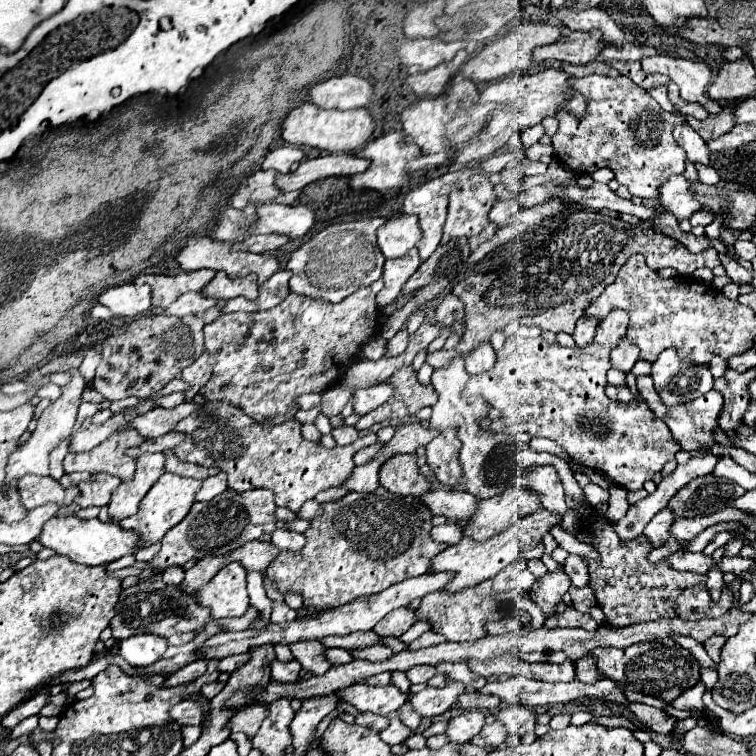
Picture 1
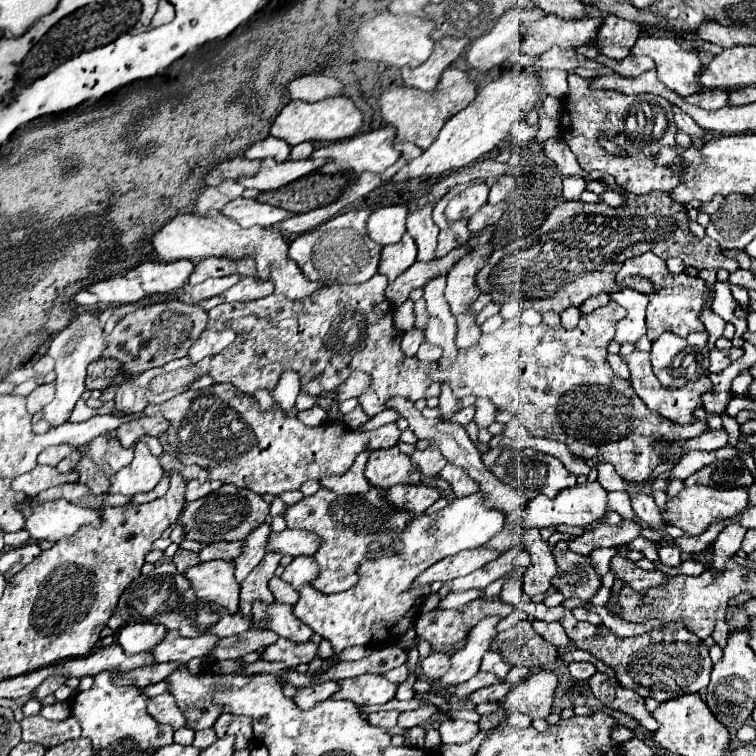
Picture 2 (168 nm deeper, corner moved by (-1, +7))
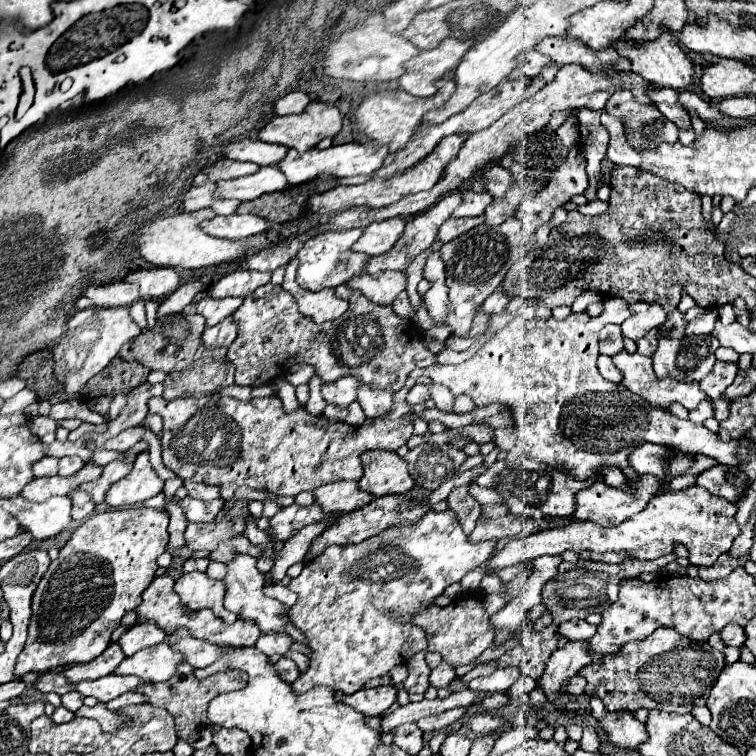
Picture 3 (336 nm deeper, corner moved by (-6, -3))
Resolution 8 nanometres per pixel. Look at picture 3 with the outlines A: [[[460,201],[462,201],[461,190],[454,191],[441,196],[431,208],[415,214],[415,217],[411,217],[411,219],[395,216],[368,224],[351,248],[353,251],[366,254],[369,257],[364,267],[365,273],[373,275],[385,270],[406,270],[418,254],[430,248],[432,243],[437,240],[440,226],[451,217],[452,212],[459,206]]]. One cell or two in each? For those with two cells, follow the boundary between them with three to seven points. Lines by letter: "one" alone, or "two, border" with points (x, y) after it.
A: two, border (407, 219), (403, 230), (391, 248), (378, 255), (369, 257)

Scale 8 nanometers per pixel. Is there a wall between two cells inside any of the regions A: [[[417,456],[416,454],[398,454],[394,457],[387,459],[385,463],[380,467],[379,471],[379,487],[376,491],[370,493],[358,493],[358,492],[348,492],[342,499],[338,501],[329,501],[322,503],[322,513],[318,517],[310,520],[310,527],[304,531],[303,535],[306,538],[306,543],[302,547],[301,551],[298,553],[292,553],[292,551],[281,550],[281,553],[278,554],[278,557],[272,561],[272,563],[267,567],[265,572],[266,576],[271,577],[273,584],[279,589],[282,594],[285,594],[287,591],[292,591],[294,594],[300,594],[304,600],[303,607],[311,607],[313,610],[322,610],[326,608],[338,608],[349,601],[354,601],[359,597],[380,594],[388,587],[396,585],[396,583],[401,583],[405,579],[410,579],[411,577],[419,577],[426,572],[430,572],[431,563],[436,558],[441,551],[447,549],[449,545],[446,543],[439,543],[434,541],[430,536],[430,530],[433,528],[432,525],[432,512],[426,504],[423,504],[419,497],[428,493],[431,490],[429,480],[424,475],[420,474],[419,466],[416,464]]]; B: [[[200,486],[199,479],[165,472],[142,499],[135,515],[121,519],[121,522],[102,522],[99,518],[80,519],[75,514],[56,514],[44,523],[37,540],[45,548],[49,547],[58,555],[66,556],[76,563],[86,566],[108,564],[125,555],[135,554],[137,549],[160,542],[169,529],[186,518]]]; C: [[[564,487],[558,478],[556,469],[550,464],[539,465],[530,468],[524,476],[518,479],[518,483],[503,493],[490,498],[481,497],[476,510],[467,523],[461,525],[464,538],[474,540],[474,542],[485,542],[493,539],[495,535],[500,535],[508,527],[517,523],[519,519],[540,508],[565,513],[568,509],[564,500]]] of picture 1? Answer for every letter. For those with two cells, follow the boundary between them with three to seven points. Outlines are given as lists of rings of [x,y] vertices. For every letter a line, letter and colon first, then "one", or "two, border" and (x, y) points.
A: two, border (379, 486), (383, 486), (395, 494), (402, 496), (412, 495), (418, 498)
B: two, border (119, 522), (120, 526), (126, 530), (133, 530), (137, 534), (137, 548)
C: two, border (516, 484), (534, 491), (540, 497), (541, 507)

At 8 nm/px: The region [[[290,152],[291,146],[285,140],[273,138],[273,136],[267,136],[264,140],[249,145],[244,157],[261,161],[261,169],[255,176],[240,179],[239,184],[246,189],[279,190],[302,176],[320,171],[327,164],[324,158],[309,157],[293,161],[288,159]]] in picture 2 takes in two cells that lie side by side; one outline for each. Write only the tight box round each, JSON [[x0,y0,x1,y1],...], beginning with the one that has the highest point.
[[244,136,291,163],[239,157,327,191]]

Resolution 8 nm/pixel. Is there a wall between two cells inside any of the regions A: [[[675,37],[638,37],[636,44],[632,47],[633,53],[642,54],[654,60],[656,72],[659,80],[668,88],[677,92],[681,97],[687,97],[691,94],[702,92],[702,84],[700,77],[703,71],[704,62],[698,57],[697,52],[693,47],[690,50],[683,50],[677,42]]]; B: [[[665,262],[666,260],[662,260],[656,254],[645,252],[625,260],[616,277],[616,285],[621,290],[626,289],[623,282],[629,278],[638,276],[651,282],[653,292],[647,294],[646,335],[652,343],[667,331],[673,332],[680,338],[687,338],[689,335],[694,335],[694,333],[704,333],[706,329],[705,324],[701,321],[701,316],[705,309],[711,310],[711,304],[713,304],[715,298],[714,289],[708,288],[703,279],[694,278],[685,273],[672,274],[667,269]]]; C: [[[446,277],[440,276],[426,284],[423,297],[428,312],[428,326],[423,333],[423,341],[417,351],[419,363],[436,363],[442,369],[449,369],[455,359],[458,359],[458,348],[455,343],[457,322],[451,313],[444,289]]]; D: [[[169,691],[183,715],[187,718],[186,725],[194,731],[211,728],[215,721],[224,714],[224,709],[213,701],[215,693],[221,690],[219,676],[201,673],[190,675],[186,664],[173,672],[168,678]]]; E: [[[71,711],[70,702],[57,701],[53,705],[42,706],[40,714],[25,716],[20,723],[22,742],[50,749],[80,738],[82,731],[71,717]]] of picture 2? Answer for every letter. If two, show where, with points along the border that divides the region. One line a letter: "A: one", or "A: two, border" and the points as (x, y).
A: one
B: one
C: two, border (423, 340), (428, 341), (441, 350), (437, 363)
D: one
E: two, border (39, 714), (51, 720), (61, 720), (70, 717)

